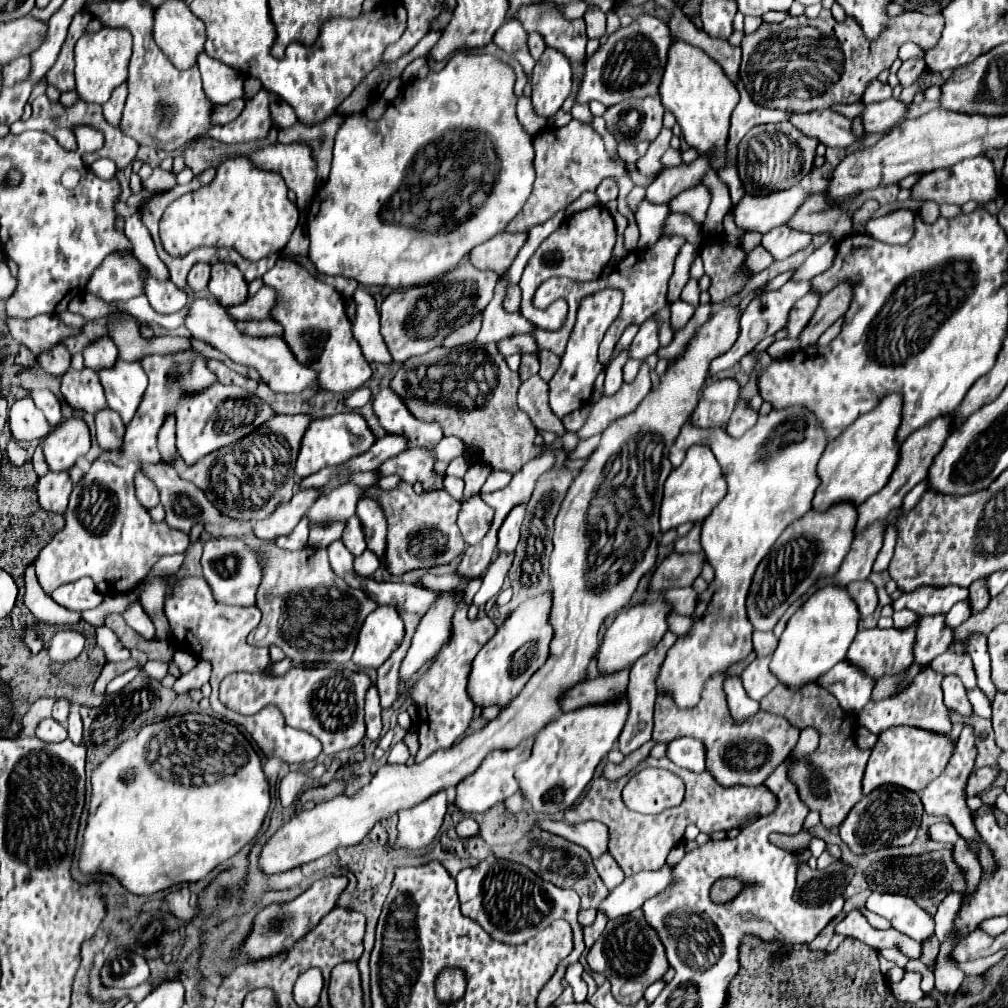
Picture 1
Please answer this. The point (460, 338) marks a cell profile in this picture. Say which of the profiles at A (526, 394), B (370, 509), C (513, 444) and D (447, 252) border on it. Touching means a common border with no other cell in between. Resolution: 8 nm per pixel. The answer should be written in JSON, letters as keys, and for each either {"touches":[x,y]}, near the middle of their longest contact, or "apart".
{"A":"apart","B":"apart","C":{"touches":[457,346]},"D":"apart"}

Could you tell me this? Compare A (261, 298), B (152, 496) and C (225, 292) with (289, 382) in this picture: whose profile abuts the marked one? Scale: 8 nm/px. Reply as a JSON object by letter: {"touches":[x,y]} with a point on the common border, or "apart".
{"A":{"touches":[231,316]},"B":"apart","C":{"touches":[218,301]}}

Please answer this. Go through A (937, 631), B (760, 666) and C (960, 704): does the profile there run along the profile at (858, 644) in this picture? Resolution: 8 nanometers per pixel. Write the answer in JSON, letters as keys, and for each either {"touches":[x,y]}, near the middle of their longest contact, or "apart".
{"A":{"touches":[915,641]},"B":"apart","C":"apart"}

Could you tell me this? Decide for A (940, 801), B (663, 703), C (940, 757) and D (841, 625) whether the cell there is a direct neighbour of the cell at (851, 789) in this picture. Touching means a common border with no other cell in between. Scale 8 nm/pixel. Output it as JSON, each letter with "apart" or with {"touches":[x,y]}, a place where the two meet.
{"A":"apart","B":{"touches":[782,716]},"C":{"touches":[863,773]},"D":{"touches":[796,689]}}

